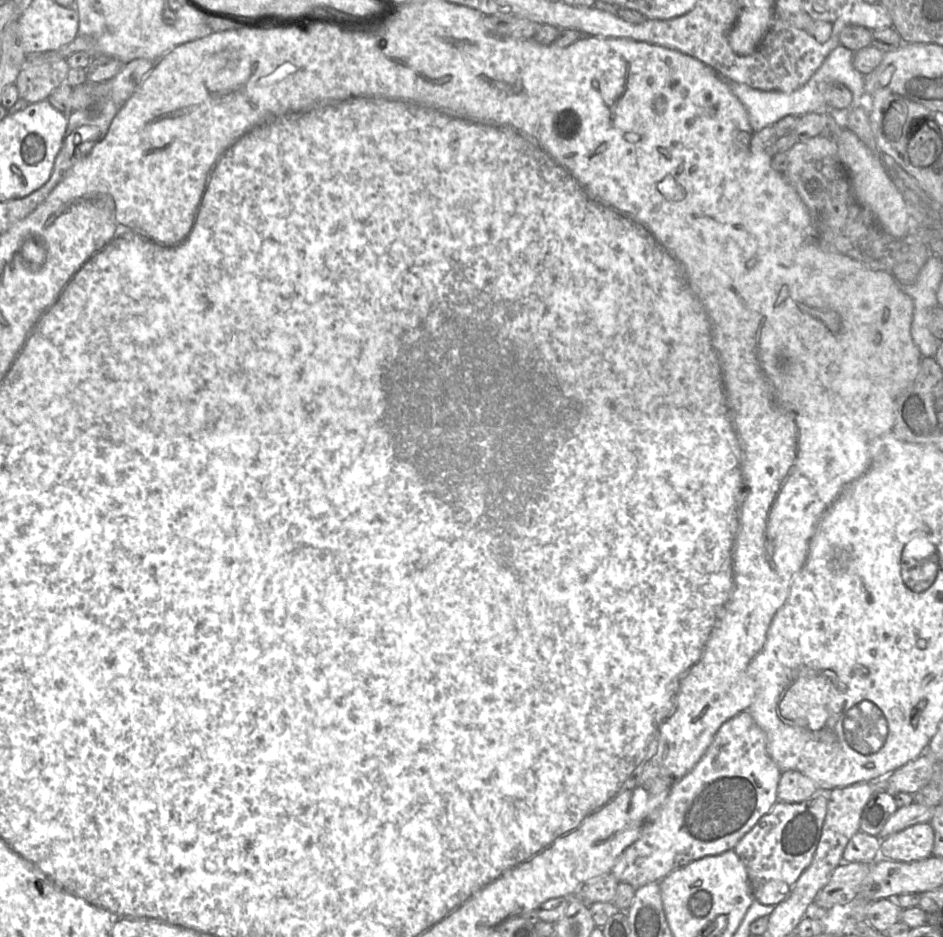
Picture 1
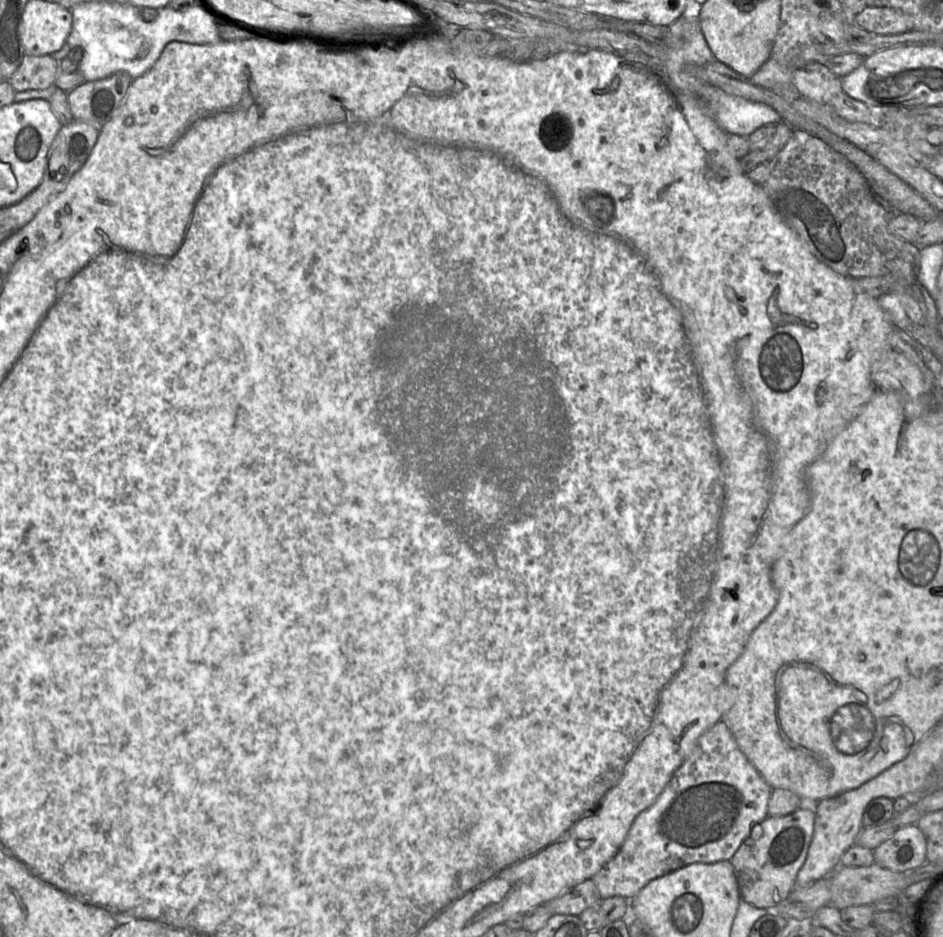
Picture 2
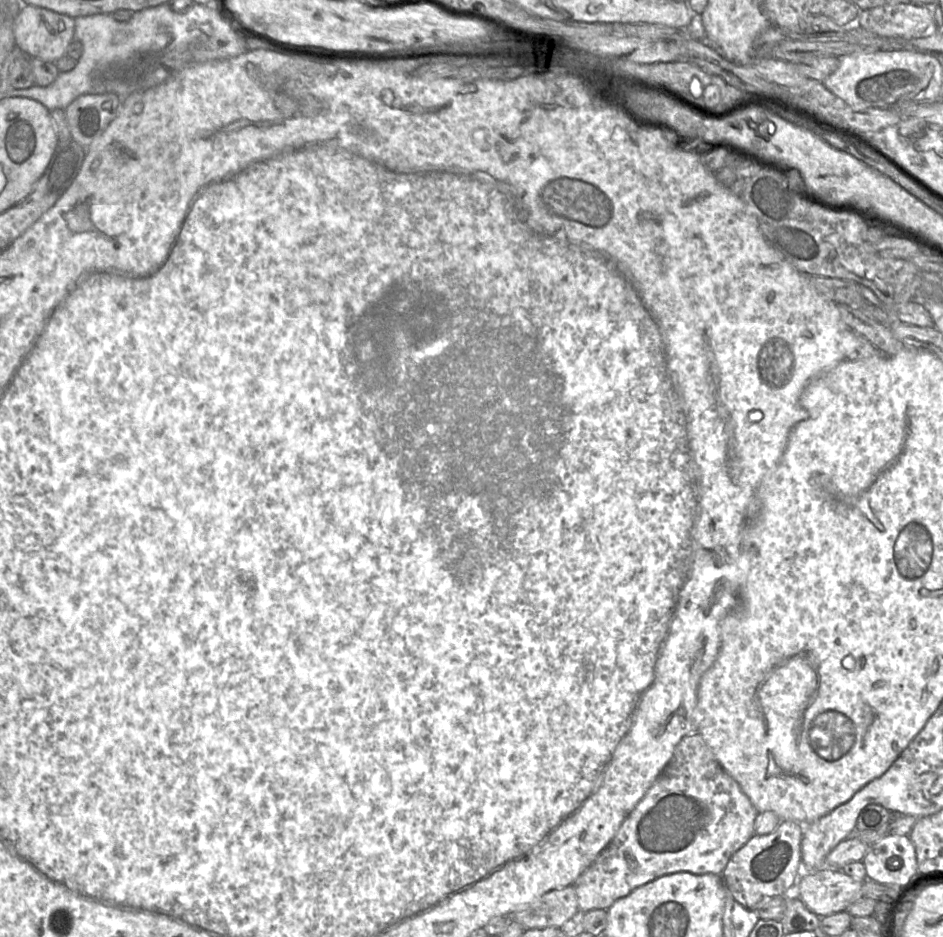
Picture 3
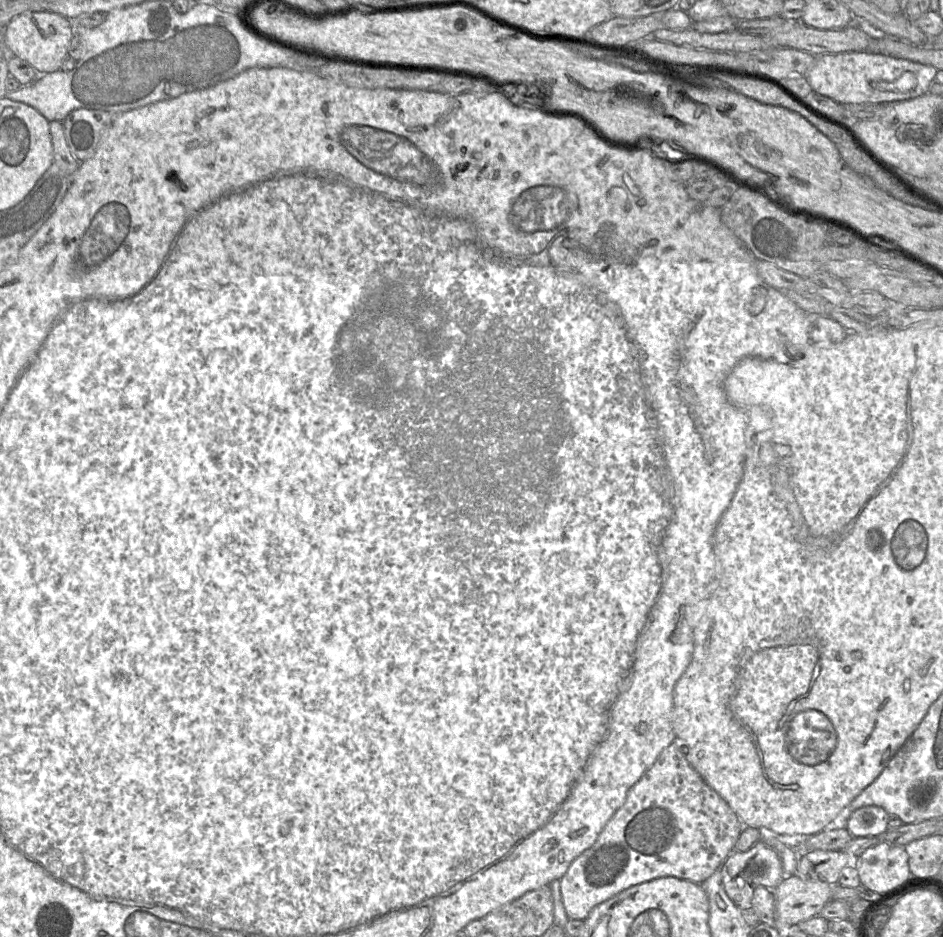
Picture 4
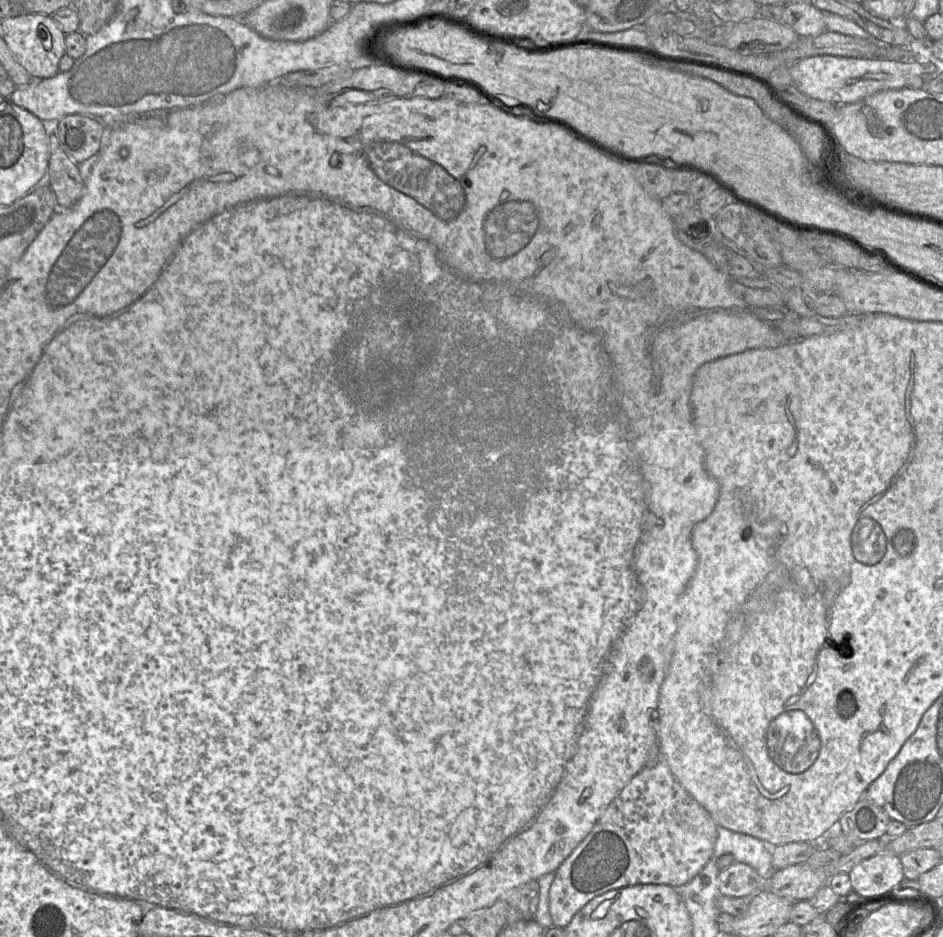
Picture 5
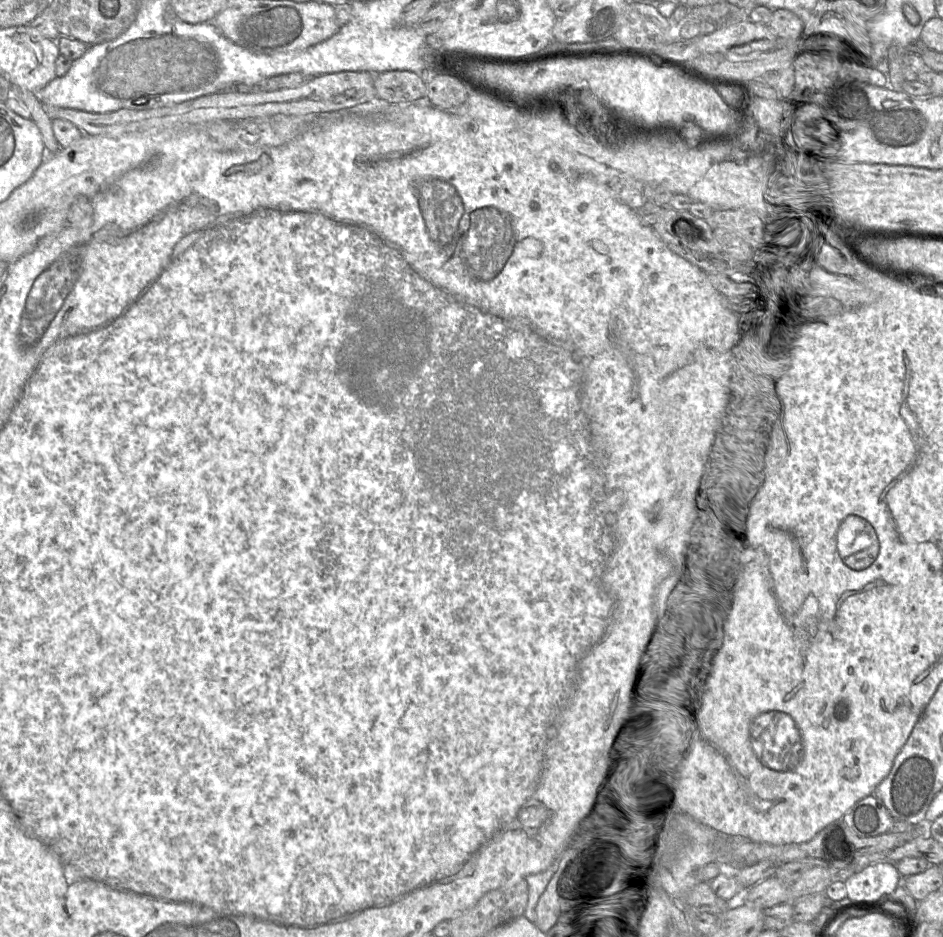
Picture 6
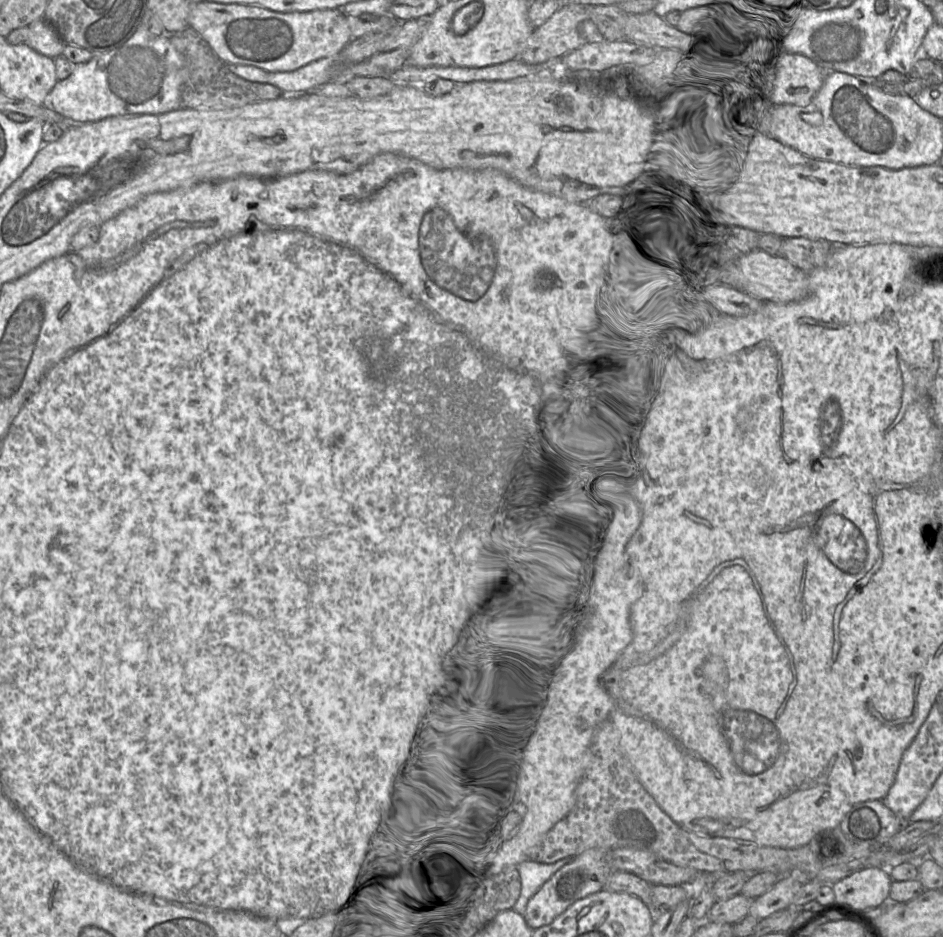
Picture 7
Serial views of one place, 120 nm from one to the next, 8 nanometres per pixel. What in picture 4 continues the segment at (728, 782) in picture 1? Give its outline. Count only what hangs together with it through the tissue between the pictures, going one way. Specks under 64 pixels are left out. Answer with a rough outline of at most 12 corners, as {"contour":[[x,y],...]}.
{"contour":[[675,740],[559,879],[569,919],[701,884],[744,824]]}

